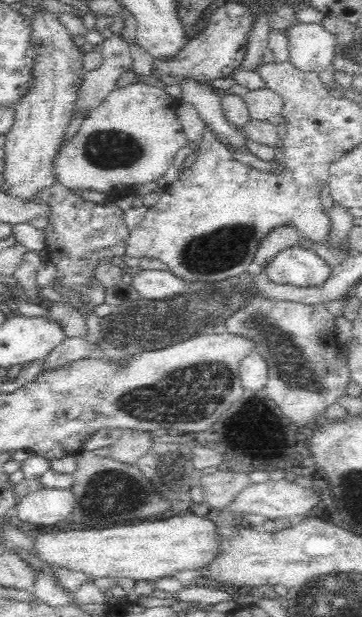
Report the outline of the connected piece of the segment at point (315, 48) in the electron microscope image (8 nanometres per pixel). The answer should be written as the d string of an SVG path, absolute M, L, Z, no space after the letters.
M296 21L285 33L290 60L302 70L321 72L333 63L338 45L336 33L322 21Z

